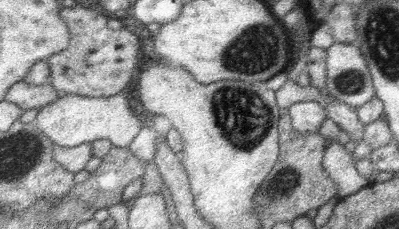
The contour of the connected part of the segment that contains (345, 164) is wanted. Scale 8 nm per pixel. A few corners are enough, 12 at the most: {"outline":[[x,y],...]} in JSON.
{"outline":[[327,143],[321,165],[339,199],[371,183],[343,147]]}

